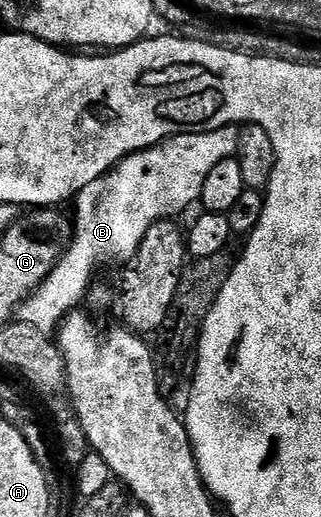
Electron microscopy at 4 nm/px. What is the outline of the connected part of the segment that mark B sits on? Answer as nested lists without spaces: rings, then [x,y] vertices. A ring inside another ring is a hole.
[[[238,126],[222,127],[216,131],[202,131],[196,135],[174,135],[172,139],[153,145],[147,151],[138,151],[125,156],[102,180],[103,192],[99,195],[99,204],[96,207],[76,209],[75,219],[73,215],[73,234],[70,236],[66,251],[49,273],[49,277],[45,277],[43,284],[33,294],[28,295],[19,306],[18,321],[24,322],[25,325],[36,326],[46,333],[54,332],[63,319],[86,300],[87,288],[93,282],[91,274],[94,273],[95,267],[101,266],[103,262],[118,263],[118,265],[127,263],[154,223],[178,217],[177,215],[181,214],[186,207],[196,206],[201,197],[201,188],[205,185],[205,177],[209,177],[209,172],[220,161],[235,158],[238,136]]]

